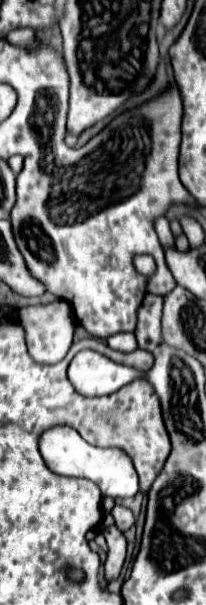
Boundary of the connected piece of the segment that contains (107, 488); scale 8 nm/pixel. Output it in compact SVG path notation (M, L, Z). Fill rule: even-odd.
M49 428L41 434L39 450L41 450L45 464L55 474L89 478L101 488L103 496L129 498L129 496L135 496L139 492L139 480L137 480L137 472L133 468L133 462L129 460L129 454L121 448L97 448L97 446L91 446L89 442L85 442L79 434L55 436L53 428Z

